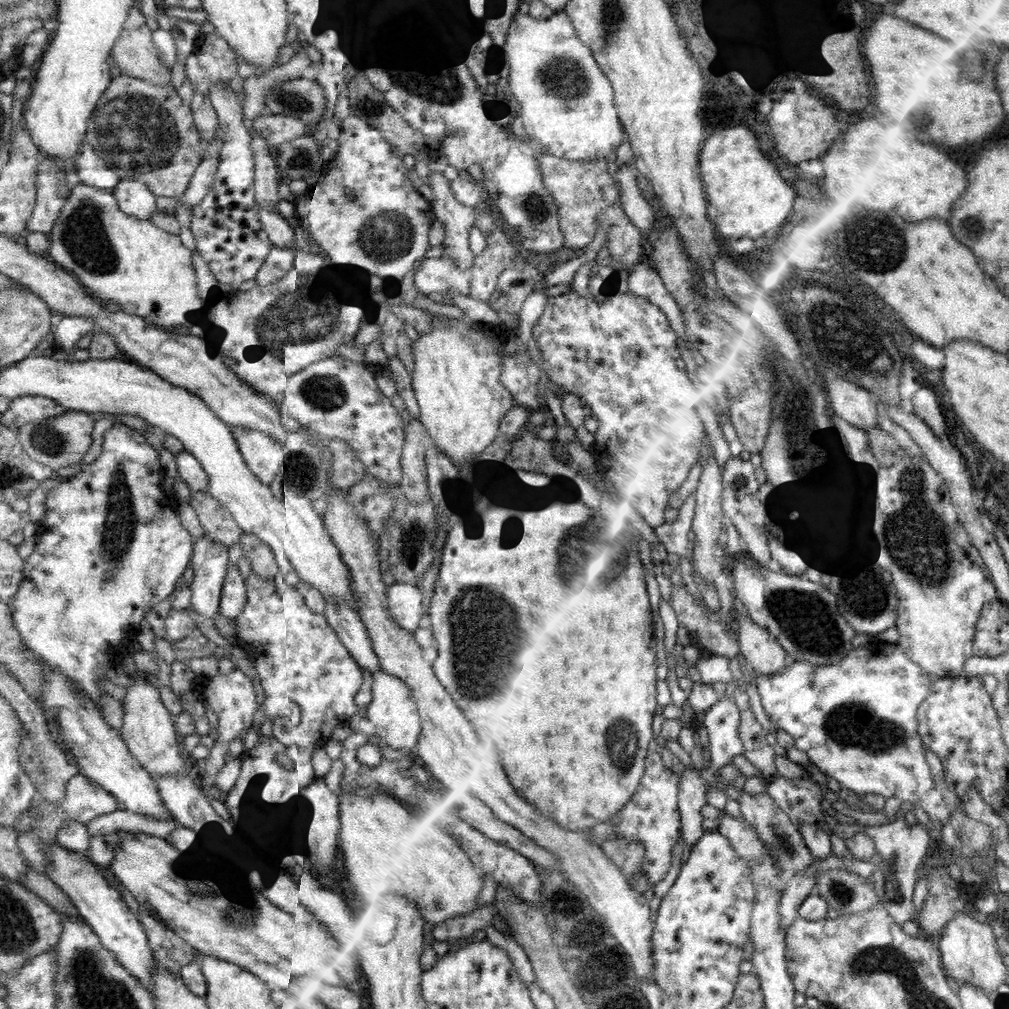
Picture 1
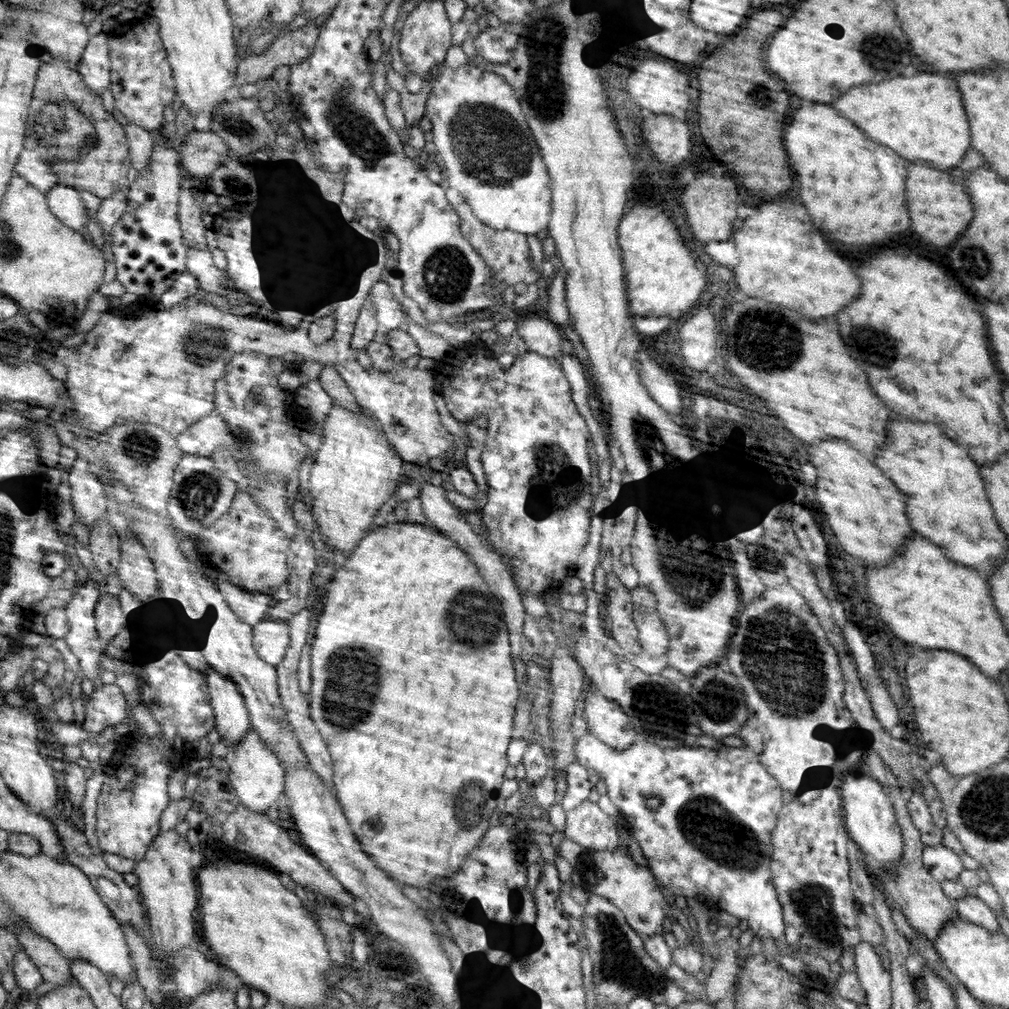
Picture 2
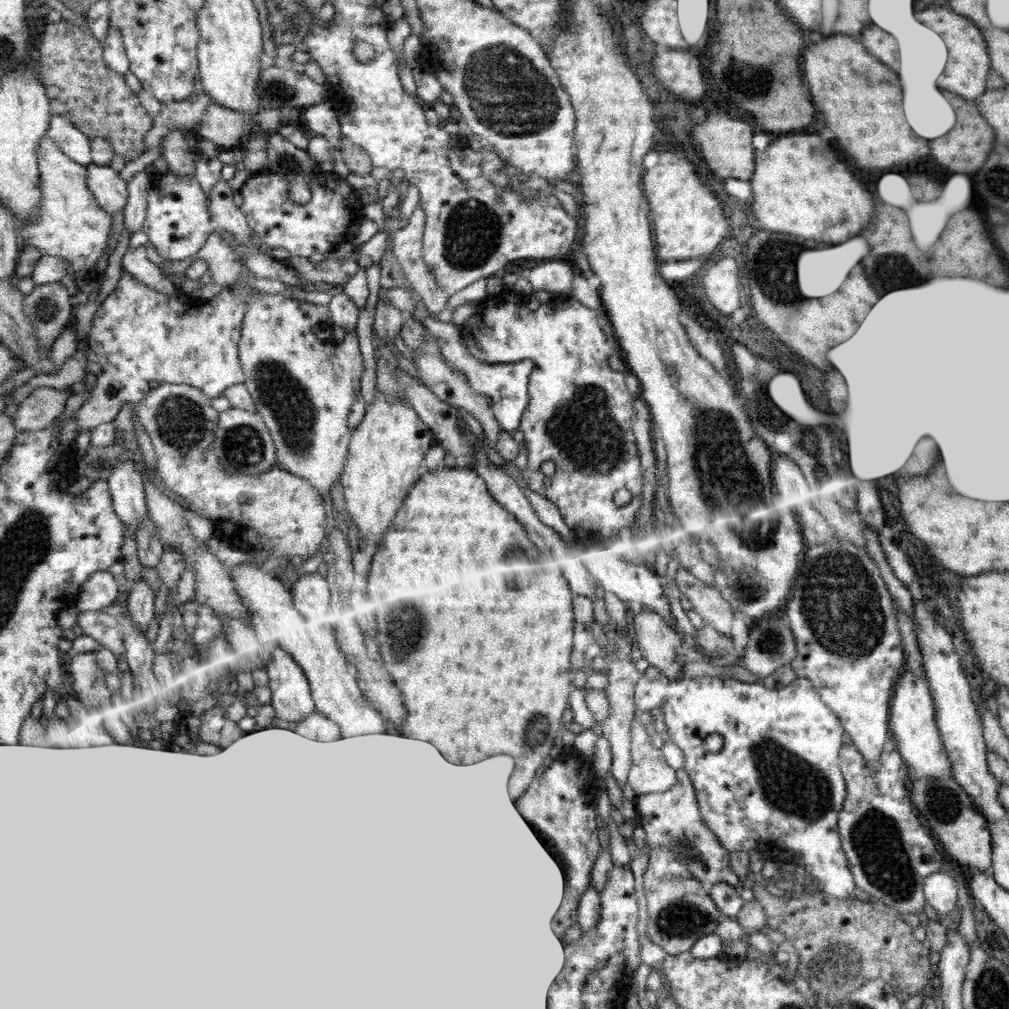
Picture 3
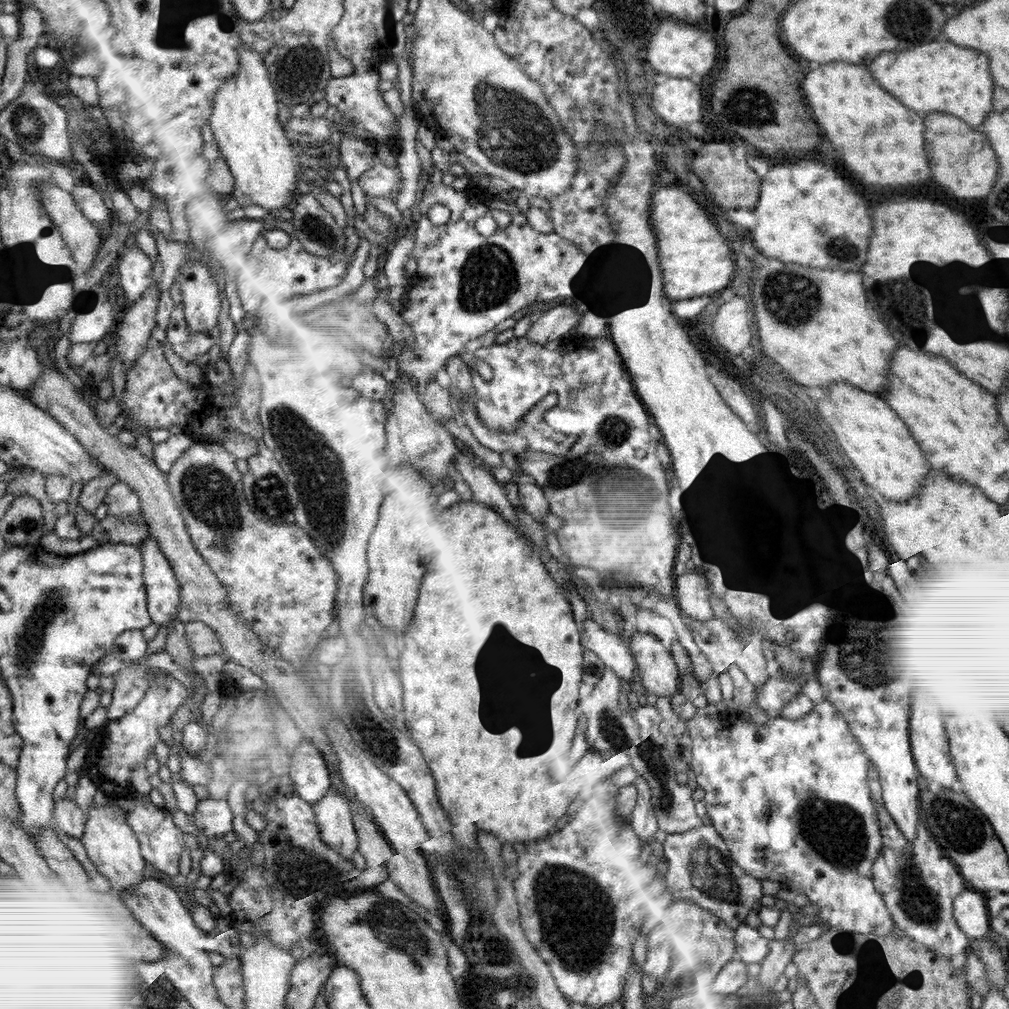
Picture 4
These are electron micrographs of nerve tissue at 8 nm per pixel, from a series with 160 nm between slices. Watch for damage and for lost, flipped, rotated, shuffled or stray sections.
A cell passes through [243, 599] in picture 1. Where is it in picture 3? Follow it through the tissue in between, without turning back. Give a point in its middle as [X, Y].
[141, 603]

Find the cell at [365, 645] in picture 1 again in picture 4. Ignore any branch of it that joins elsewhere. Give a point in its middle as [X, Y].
[310, 771]

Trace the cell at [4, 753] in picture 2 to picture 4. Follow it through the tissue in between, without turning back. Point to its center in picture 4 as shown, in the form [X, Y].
[112, 846]

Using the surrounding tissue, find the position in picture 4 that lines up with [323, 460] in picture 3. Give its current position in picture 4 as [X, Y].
[347, 515]

